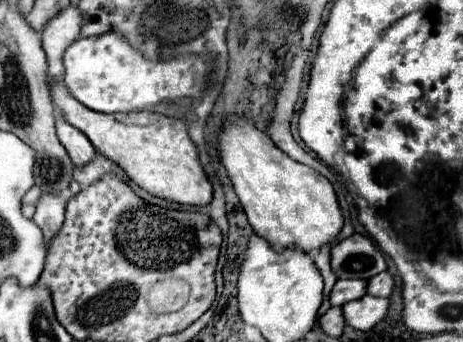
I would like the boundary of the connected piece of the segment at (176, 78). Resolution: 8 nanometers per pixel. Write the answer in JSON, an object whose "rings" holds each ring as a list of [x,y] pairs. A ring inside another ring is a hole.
{"rings":[[[115,31],[77,39],[67,47],[65,85],[71,95],[85,107],[99,113],[137,113],[147,111],[163,101],[199,97],[207,85],[211,63],[195,53],[175,55],[167,61],[149,61]]]}

